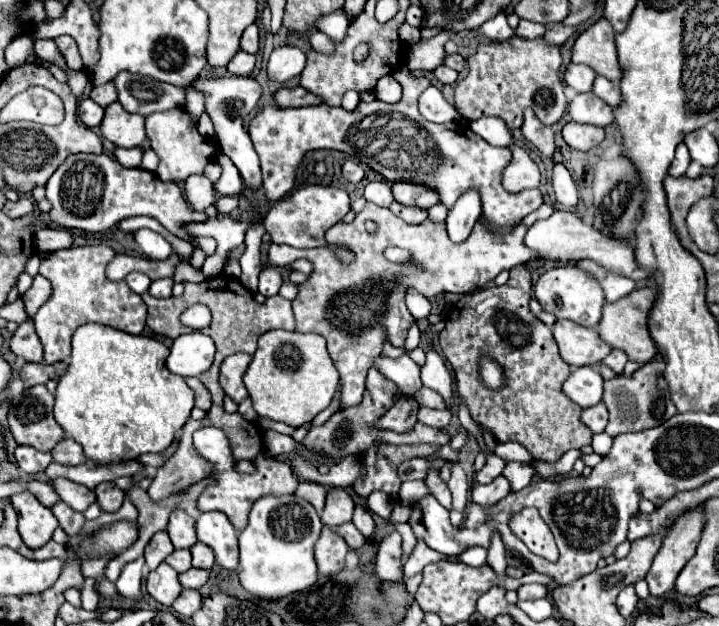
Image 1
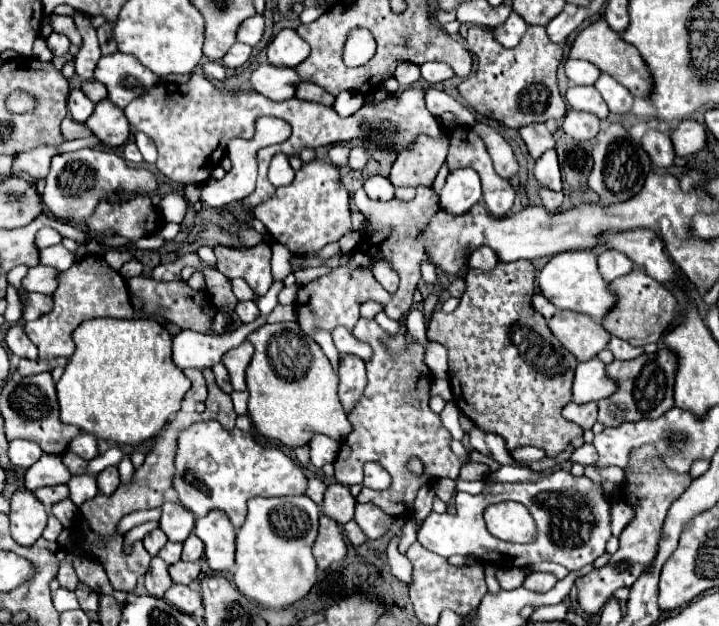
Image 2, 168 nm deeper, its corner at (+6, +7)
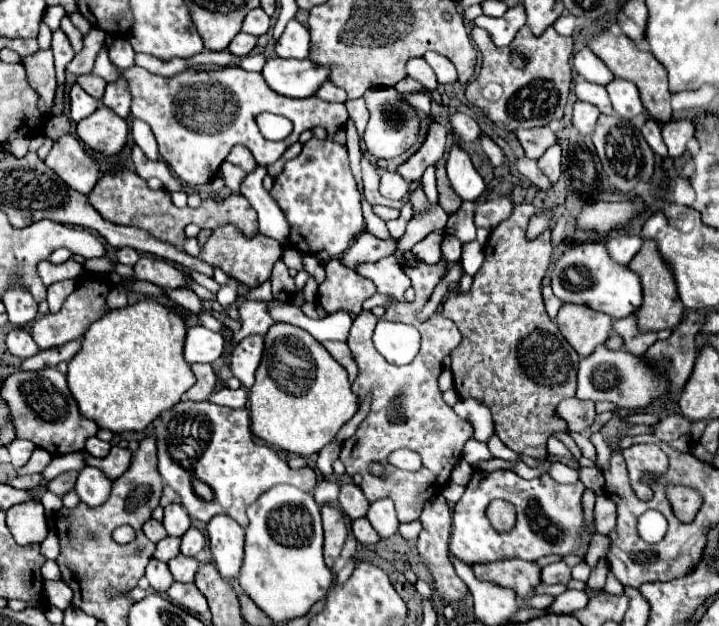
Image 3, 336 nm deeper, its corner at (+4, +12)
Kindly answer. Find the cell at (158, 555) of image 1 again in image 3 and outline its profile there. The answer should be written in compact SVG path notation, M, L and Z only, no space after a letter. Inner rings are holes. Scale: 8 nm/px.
M153 518L143 526L143 534L145 534L151 542L159 542L159 540L163 540L163 538L167 536L163 524L157 522L157 520L153 520Z

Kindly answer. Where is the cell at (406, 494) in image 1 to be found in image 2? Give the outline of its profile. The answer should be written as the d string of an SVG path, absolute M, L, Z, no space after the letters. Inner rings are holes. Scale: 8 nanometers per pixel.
M469 462L463 465L460 469L459 477L468 481L483 480L489 474L489 468L487 465L482 463Z

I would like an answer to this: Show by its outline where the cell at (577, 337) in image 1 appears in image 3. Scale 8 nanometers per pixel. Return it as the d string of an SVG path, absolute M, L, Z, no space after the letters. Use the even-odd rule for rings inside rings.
M563 304L557 314L557 324L579 356L589 356L613 330L609 316L593 312L581 304Z

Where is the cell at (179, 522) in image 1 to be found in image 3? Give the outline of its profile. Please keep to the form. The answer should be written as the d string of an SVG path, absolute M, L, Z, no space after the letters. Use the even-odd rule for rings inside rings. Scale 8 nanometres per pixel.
M169 504L169 506L165 506L163 526L169 536L183 536L189 530L191 520L181 504Z

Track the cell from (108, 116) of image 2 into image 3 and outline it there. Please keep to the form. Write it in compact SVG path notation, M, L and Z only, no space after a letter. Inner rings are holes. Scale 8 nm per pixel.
M97 108L89 118L75 124L75 132L93 152L113 156L125 146L129 128L123 118L113 116L107 108Z

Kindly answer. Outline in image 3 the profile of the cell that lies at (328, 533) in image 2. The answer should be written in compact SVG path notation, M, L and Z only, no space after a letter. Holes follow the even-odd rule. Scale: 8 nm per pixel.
M325 504L321 508L321 516L323 516L323 528L325 528L325 546L323 546L325 564L333 568L333 562L341 554L341 548L347 538L345 514L339 508Z

